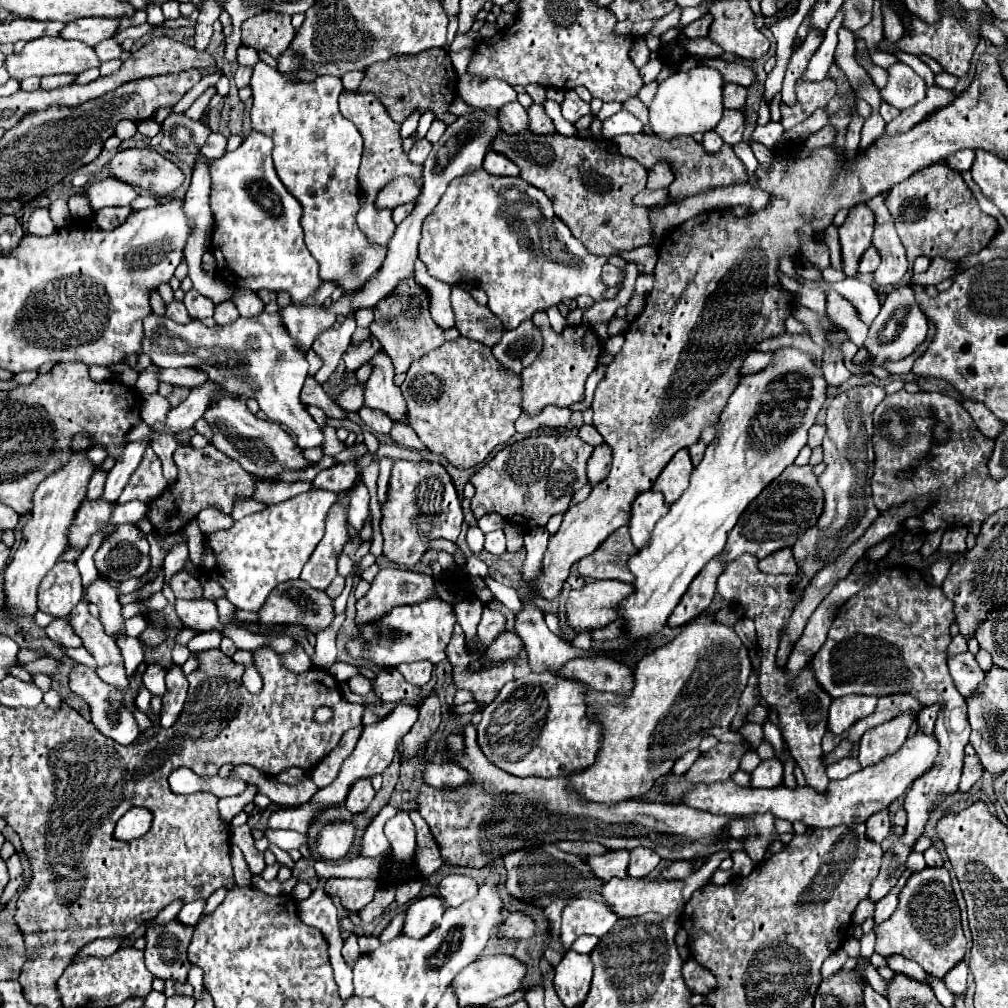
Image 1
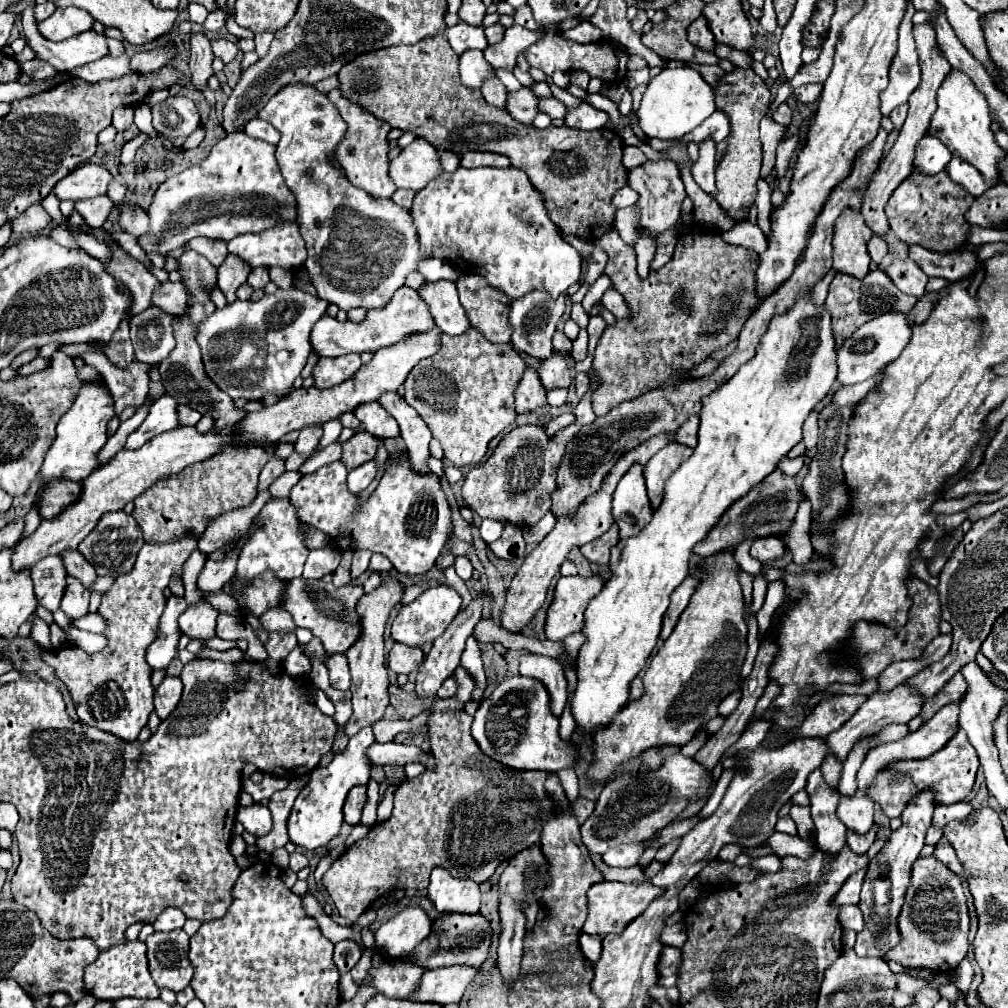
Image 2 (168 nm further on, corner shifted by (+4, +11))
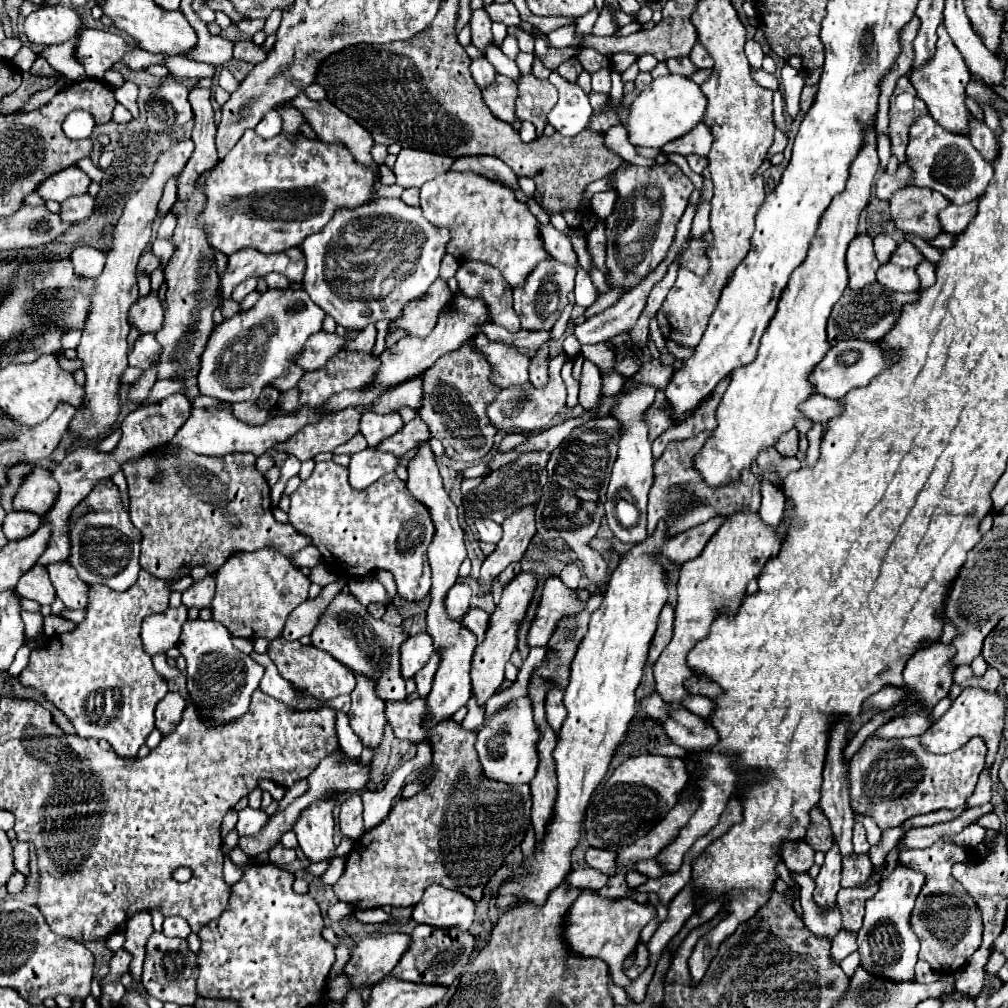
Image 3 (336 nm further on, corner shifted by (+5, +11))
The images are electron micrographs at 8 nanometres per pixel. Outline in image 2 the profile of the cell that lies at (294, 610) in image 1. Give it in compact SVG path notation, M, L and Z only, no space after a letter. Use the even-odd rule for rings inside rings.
M295 578L287 586L287 600L283 600L281 608L291 612L299 628L311 630L311 634L321 640L327 656L333 656L337 652L347 652L361 636L361 618L357 614L357 602L361 596L361 586L347 584L343 588L335 588L333 584L325 584L323 580ZM339 614L343 616L339 618Z

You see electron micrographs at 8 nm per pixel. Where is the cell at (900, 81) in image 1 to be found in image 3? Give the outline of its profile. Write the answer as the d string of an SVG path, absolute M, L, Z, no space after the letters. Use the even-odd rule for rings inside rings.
M878 134L878 156L880 156L882 166L886 166L890 158L890 136L888 134Z

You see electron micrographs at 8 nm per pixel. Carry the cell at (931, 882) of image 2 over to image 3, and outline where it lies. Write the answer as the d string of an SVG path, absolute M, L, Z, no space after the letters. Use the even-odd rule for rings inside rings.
M938 840L924 850L902 852L900 862L902 858L906 858L908 866L926 876L926 882L916 898L916 906L910 916L910 926L920 940L918 958L926 960L938 974L954 974L956 970L962 968L962 964L966 964L966 960L980 948L982 942L980 912L974 900L962 888L962 884L958 884L950 874L954 858L970 860L970 854L966 854L966 848L958 848L954 844Z

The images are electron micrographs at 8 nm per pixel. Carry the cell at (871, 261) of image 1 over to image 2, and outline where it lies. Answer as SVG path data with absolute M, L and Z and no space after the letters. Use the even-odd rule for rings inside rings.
M873 236L873 238L869 240L867 248L869 248L869 254L871 254L871 260L873 260L873 262L881 262L883 256L889 252L889 246L887 246L887 242L885 242L881 236Z

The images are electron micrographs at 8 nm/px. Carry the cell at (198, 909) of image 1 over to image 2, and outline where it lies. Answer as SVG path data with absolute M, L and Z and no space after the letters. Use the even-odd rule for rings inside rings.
M167 908L167 912L161 912L159 914L159 918L155 920L155 930L159 930L159 932L171 932L171 930L179 930L179 928L183 928L183 924L185 924L185 916L177 910L177 908Z

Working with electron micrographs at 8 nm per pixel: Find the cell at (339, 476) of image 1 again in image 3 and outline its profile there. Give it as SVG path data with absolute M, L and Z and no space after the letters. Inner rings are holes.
M416 418L416 420L408 422L408 424L404 424L404 428L400 432L396 432L390 438L386 438L374 450L378 450L378 452L392 452L394 456L404 456L408 450L416 448L418 442L428 440L428 438L430 438L430 432L428 432L426 424L420 418Z

